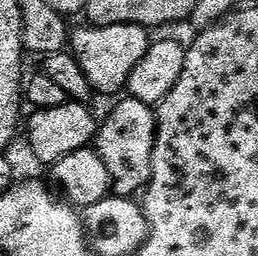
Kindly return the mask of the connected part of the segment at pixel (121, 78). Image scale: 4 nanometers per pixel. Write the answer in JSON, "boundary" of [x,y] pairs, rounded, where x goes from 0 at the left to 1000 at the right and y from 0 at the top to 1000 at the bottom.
{"boundary":[[[547,94],[333,105],[306,109],[295,125],[287,113],[271,129],[267,199],[329,289],[329,305],[345,305],[357,348],[372,363],[403,359],[407,371],[442,379],[488,348],[500,289],[585,188],[589,129]]]}

